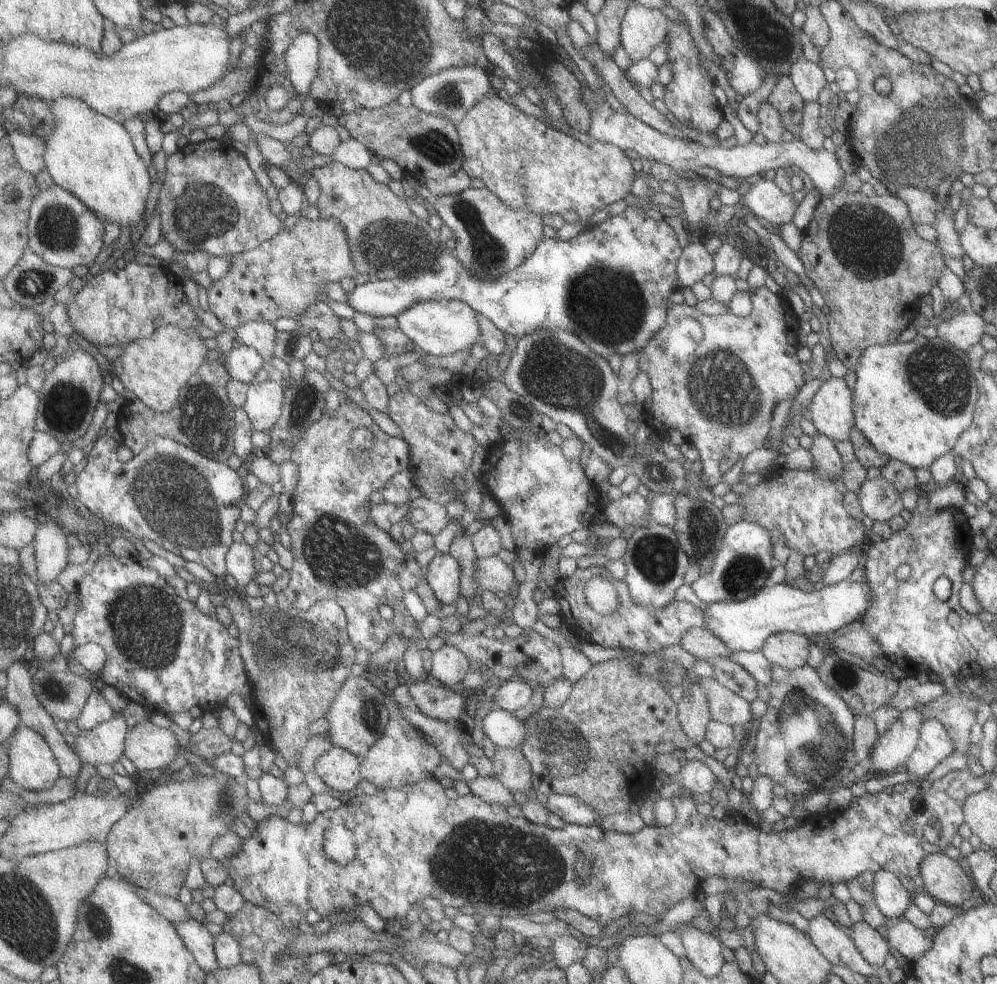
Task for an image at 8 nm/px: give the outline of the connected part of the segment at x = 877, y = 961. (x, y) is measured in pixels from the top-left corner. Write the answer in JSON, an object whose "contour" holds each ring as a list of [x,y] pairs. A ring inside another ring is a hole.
{"contour":[[[863,920],[851,925],[851,942],[861,958],[874,968],[885,962],[890,951],[887,941]]]}

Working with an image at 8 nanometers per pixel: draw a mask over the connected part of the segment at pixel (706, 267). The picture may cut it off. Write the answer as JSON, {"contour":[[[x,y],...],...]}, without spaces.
{"contour":[[[690,239],[681,249],[674,270],[679,288],[691,286],[701,280],[702,276],[712,272],[712,256],[703,245],[703,241]]]}

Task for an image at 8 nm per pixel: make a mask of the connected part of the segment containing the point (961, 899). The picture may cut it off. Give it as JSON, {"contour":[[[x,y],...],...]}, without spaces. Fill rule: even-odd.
{"contour":[[[942,852],[921,857],[918,875],[923,881],[924,893],[935,902],[961,907],[981,899],[970,876],[963,872],[956,860]]]}

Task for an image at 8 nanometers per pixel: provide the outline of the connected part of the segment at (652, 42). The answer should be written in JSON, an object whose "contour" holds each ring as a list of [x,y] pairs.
{"contour":[[[631,5],[620,20],[621,48],[631,63],[645,58],[661,42],[672,22],[659,9]]]}

